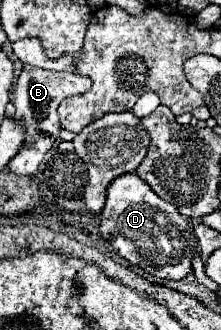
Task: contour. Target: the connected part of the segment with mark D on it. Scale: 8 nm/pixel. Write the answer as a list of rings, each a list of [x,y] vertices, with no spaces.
[[[135,173],[117,177],[107,189],[107,203],[101,211],[101,235],[111,243],[113,251],[143,271],[173,281],[185,279],[193,267],[191,259],[199,251],[191,241],[187,219],[173,205],[167,205],[153,189]]]

